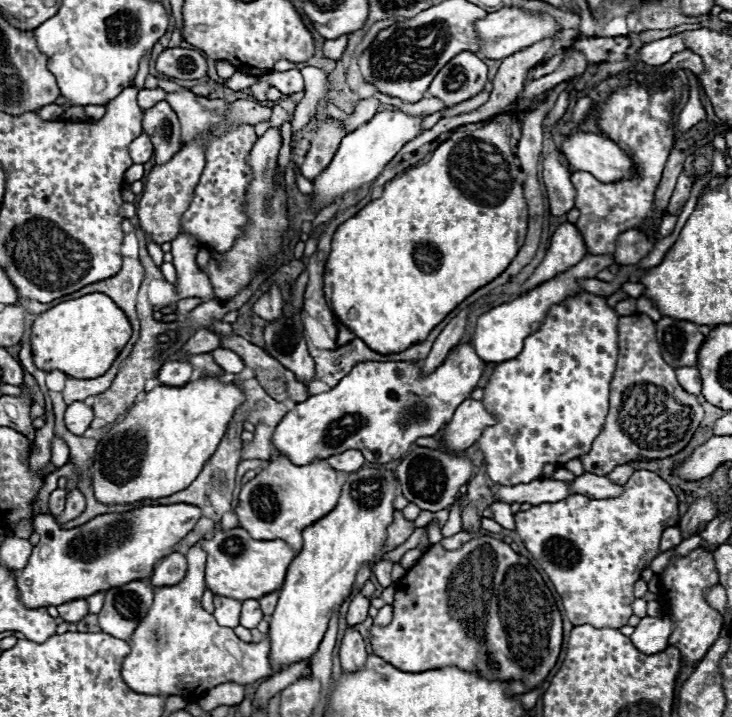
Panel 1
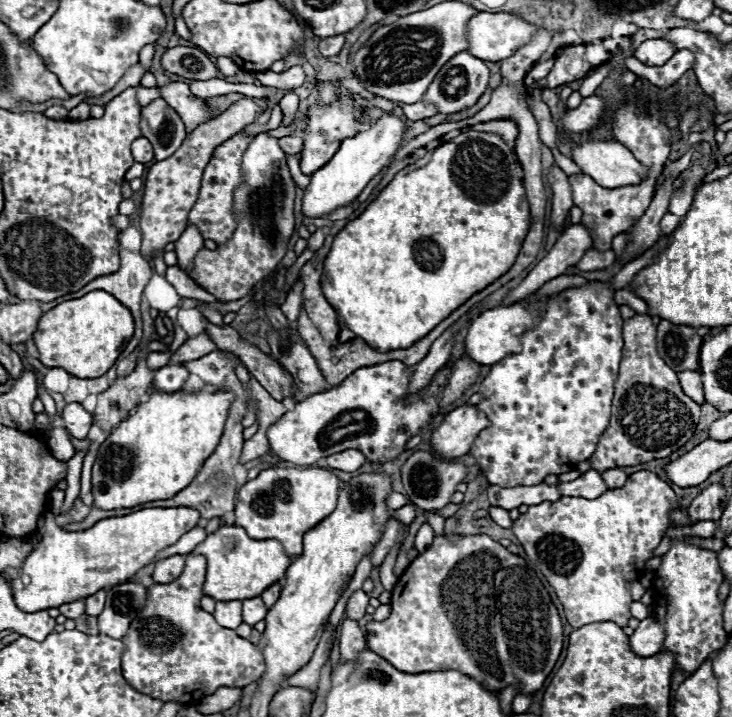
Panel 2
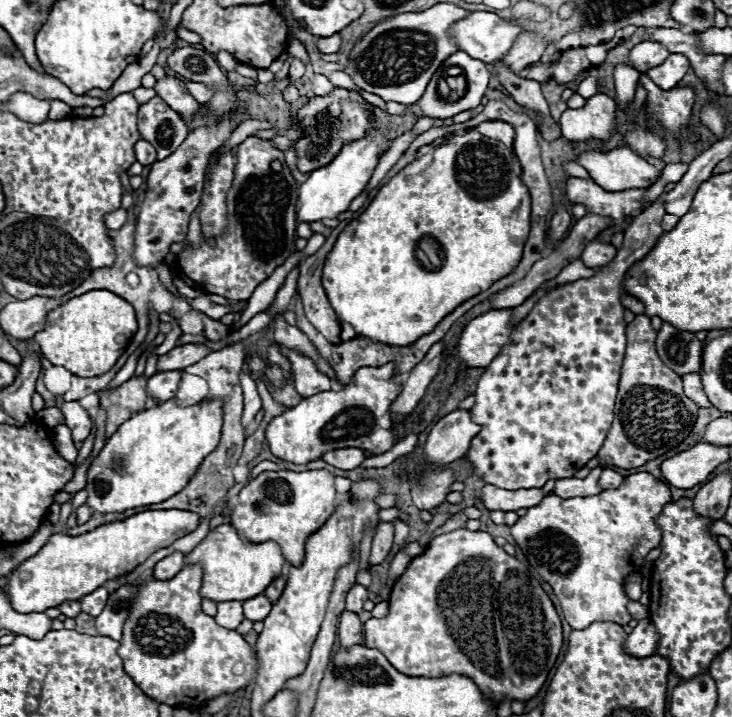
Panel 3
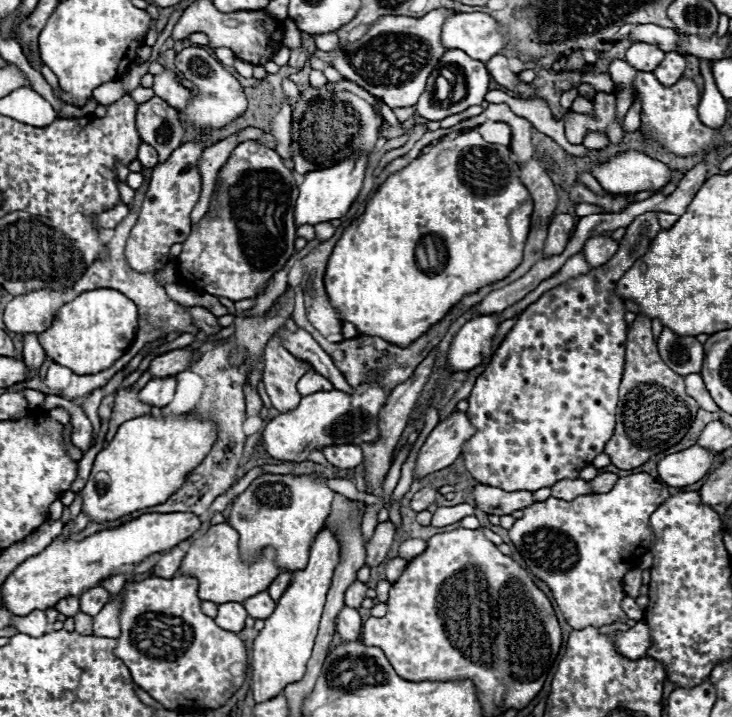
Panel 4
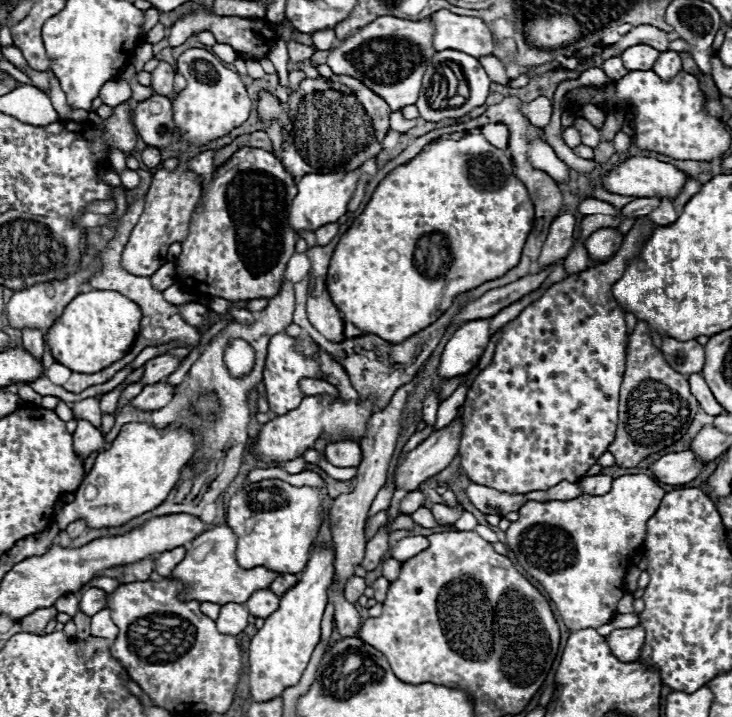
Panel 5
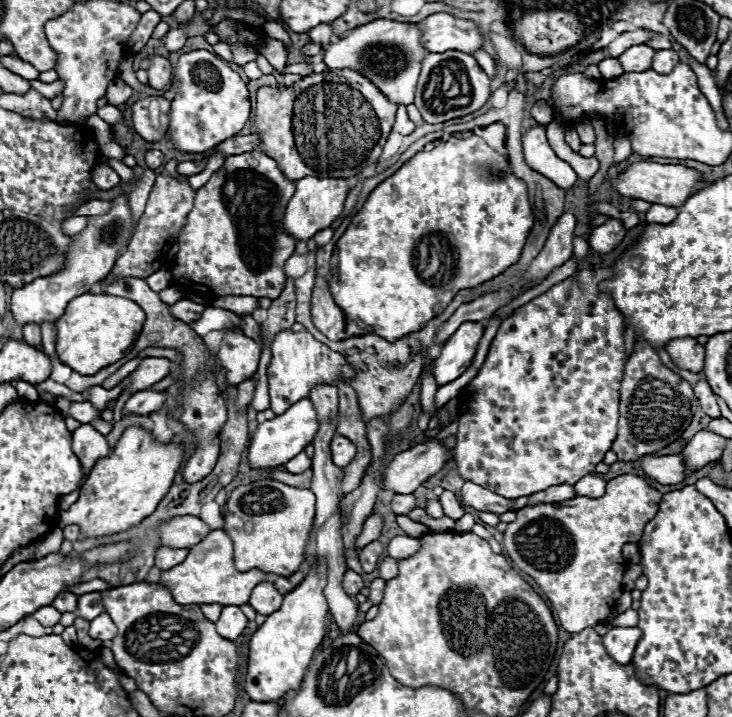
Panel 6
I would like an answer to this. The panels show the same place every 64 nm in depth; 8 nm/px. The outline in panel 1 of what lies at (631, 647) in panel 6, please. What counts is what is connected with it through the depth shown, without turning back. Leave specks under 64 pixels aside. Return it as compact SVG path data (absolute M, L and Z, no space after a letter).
M646 616L640 620L640 624L636 626L636 630L630 638L640 652L644 652L648 656L658 654L668 646L668 638L670 638L674 626L676 626L674 620L668 616L662 616L662 618Z

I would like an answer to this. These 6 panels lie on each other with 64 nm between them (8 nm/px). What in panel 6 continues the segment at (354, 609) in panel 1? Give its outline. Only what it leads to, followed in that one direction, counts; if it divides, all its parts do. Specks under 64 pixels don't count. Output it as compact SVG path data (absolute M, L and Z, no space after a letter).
M346 570L346 574L344 574L344 590L346 590L346 594L348 596L356 596L362 588L364 588L362 576L352 572L352 570Z

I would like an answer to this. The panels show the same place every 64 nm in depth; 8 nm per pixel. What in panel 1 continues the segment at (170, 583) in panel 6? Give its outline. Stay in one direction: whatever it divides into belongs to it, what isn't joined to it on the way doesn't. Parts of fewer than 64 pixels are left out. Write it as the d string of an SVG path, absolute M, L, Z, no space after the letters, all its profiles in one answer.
M244 528L220 530L212 540L204 540L208 554L206 562L206 586L218 596L234 600L260 600L268 592L280 590L286 570L296 558L296 552L284 540L254 540Z

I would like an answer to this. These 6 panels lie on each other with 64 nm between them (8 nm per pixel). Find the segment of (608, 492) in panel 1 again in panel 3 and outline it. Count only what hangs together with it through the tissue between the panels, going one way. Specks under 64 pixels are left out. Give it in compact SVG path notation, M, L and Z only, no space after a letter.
M592 468L586 478L562 478L556 480L556 496L596 496L602 492L598 478L602 468Z

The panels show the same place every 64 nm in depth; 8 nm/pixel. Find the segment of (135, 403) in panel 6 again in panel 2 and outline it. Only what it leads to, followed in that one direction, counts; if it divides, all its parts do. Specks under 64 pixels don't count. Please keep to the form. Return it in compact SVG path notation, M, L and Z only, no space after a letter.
M182 364L162 366L162 368L158 368L154 372L154 390L176 392L176 390L180 390L184 386L188 376L190 376L190 372Z

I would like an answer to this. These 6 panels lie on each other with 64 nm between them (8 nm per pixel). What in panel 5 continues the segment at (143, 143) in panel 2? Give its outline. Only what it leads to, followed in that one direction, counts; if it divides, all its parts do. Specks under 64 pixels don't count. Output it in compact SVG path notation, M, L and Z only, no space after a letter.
M144 148L144 152L142 152L142 164L146 166L146 168L156 168L156 166L160 166L160 162L162 162L162 158L160 158L160 150L158 148Z

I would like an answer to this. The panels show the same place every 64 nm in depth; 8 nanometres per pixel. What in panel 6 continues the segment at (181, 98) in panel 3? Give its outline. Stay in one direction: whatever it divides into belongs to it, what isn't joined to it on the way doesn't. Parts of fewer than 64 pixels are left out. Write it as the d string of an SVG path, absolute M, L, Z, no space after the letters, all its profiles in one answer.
M150 56L152 66L148 68L148 78L150 78L150 86L156 90L166 90L166 86L170 86L172 82L172 66L166 58L162 56Z

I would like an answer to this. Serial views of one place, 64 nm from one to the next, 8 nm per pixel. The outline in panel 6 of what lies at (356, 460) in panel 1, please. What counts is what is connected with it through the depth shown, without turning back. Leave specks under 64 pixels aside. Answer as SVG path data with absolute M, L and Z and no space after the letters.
M336 436L334 442L332 442L332 448L330 448L330 454L332 454L334 466L346 468L354 460L354 456L356 456L356 446L348 438Z

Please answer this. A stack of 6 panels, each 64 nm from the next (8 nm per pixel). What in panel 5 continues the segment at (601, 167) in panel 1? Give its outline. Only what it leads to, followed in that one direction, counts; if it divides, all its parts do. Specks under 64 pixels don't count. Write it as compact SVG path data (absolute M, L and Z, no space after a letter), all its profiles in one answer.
M630 156L602 176L604 188L612 194L636 196L636 198L660 196L660 198L670 198L670 200L672 196L678 196L680 188L684 186L684 180L688 180L688 174L680 172L676 166L660 162L656 158L646 158L646 156Z

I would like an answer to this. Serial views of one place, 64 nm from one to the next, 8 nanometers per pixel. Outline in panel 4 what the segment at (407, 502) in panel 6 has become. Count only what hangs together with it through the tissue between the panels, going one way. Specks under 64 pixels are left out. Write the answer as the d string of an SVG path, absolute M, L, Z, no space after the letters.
M424 486L422 490L418 490L418 492L412 496L412 502L410 502L412 510L416 510L416 512L426 510L426 508L436 500L438 494L440 494L440 492L438 492L436 486Z

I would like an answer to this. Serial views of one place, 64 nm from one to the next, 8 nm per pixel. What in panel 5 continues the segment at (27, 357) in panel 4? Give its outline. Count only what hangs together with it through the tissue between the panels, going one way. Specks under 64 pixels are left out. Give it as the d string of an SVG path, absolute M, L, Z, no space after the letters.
M24 328L22 330L24 334L24 348L28 350L28 354L32 354L34 358L42 358L44 354L44 340L42 340L42 332L40 330L30 330L30 328Z

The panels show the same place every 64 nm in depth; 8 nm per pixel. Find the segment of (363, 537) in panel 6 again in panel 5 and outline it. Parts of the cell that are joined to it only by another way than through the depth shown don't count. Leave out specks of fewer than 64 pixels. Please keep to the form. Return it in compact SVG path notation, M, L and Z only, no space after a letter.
M378 512L378 514L370 520L370 524L368 524L368 528L366 528L366 538L372 538L372 536L374 536L374 532L376 532L380 526L384 526L386 522L388 522L386 512Z

